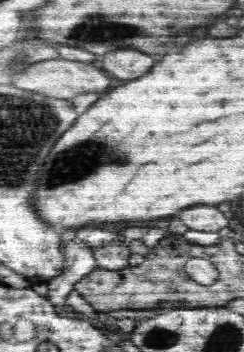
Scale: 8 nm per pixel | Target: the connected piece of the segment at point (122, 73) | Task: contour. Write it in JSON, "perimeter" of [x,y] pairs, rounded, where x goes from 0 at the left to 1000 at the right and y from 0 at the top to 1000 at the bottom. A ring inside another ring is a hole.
{"perimeter":[[[475,139],[467,151],[430,151],[414,179],[459,219],[525,230],[607,207],[631,185],[631,168],[549,139]]]}

